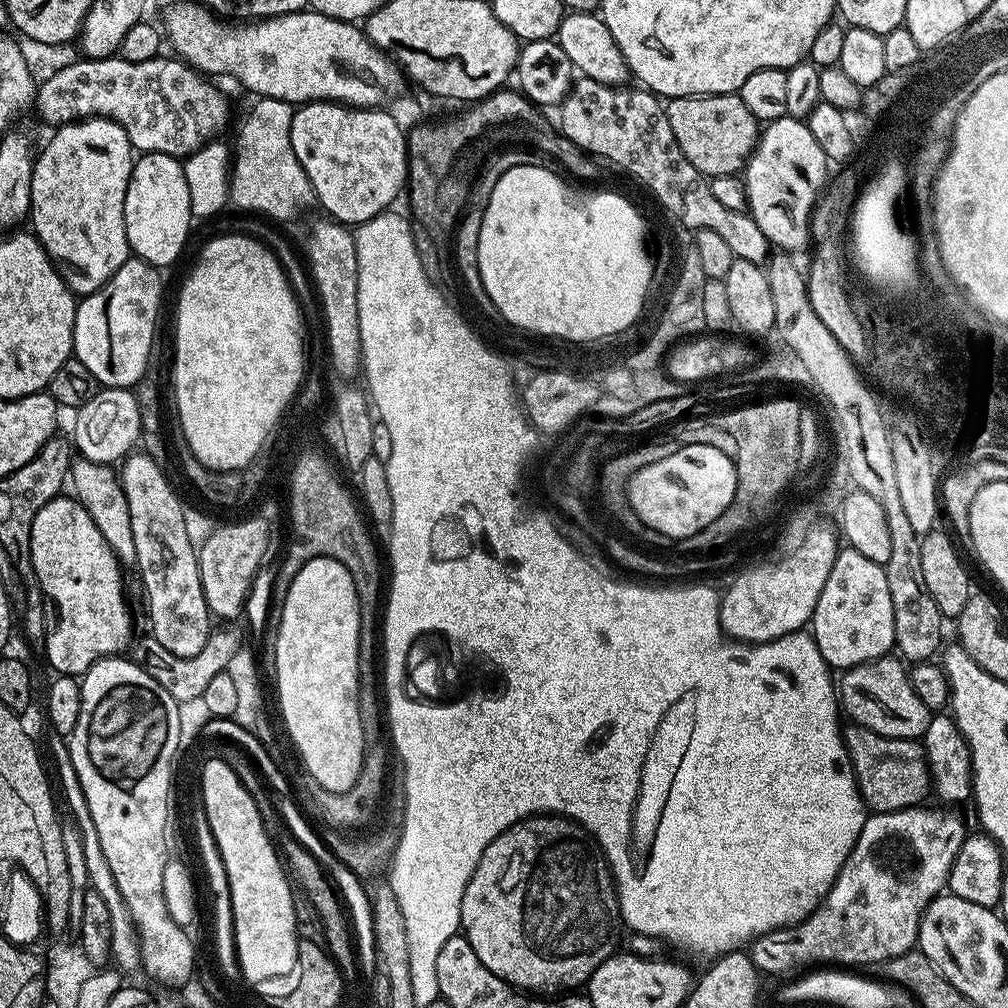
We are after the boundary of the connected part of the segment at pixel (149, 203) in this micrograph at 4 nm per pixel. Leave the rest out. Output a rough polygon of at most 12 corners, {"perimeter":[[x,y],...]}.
{"perimeter":[[135,157],[128,247],[153,268],[184,252],[194,217],[179,159]]}

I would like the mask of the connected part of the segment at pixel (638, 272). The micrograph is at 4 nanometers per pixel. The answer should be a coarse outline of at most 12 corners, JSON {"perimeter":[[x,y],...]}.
{"perimeter":[[519,162],[478,252],[512,321],[582,338],[647,296],[646,220]]}

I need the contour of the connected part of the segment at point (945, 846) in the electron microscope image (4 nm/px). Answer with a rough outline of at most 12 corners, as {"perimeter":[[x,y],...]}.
{"perimeter":[[869,815],[819,907],[751,941],[762,974],[911,951],[968,836]]}

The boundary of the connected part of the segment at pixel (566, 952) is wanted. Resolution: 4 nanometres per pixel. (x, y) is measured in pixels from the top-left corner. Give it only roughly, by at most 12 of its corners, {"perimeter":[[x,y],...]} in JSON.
{"perimeter":[[537,814],[462,894],[474,954],[525,994],[617,951],[614,881],[581,824]]}

